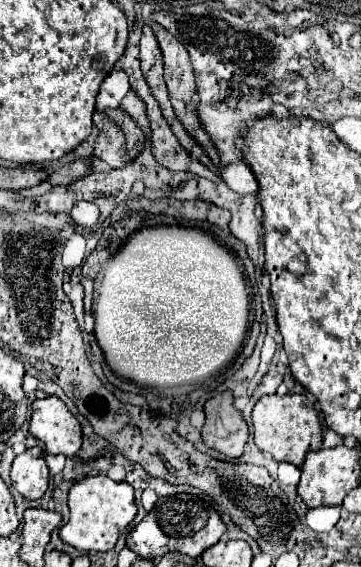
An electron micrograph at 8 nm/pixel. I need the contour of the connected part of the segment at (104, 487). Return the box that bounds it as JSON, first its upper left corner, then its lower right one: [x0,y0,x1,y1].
[60,475,136,551]

